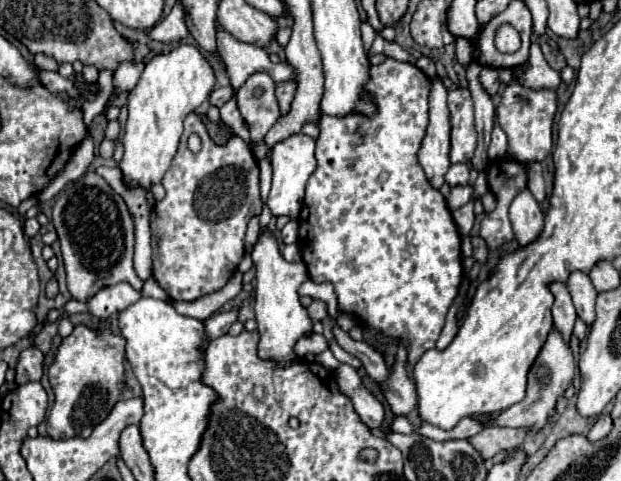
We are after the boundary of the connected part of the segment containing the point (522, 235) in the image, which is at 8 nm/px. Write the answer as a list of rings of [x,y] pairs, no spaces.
[[[524,189],[512,201],[512,229],[520,247],[534,243],[544,229],[544,213],[532,193]]]

